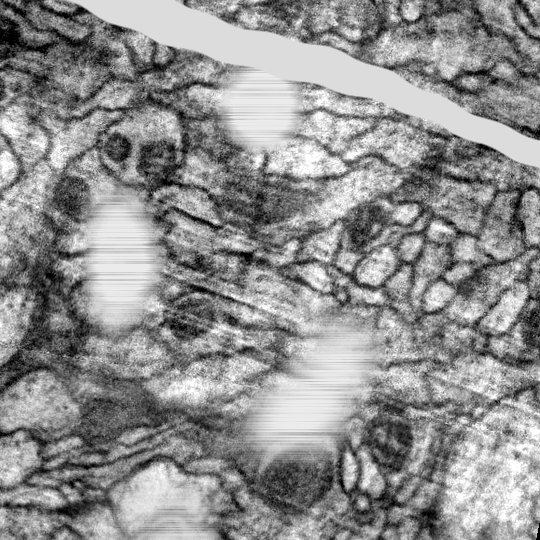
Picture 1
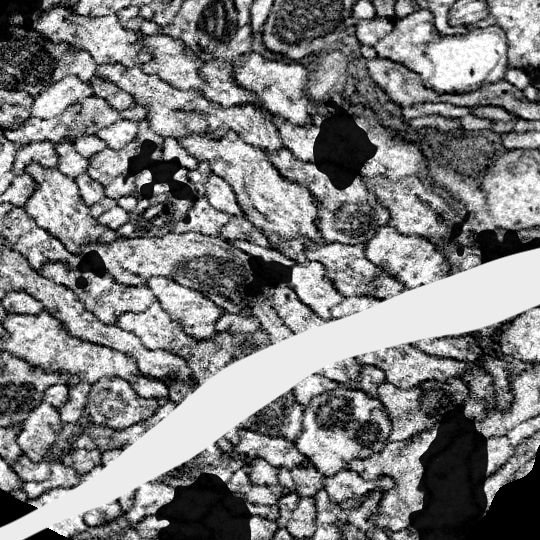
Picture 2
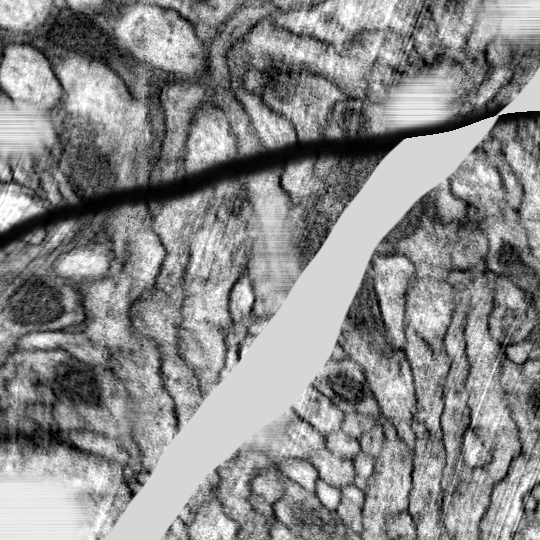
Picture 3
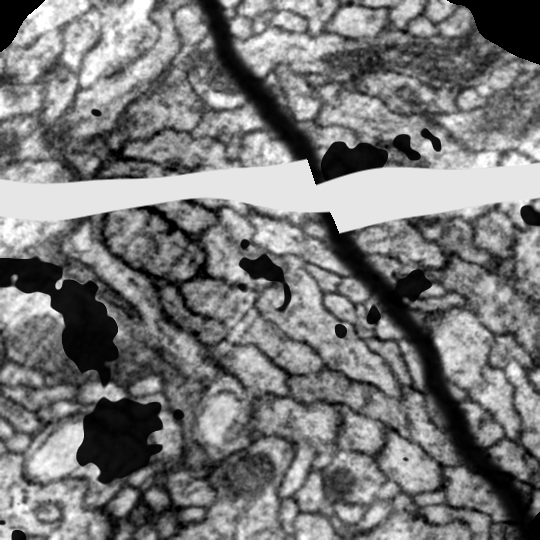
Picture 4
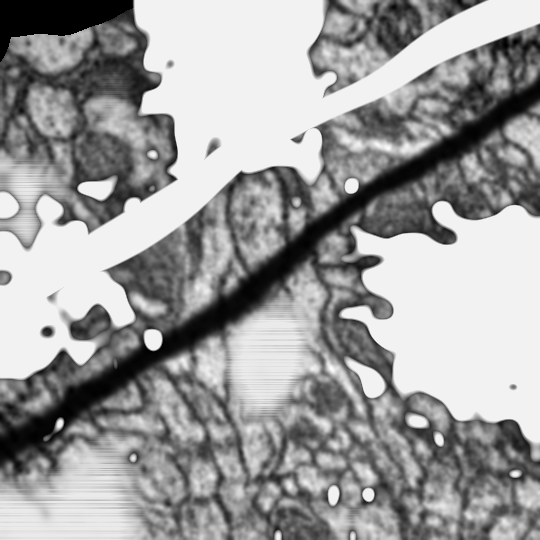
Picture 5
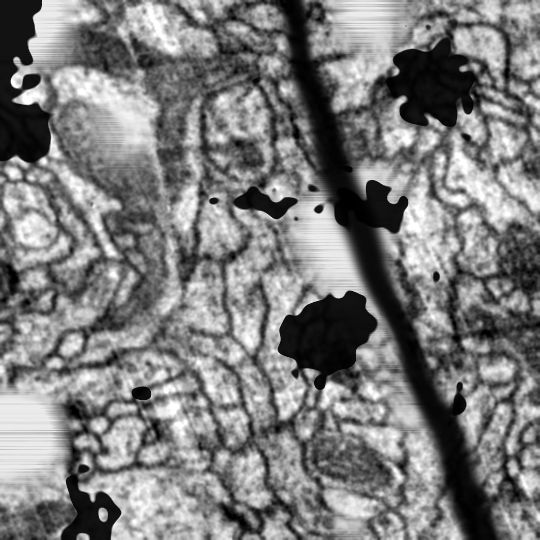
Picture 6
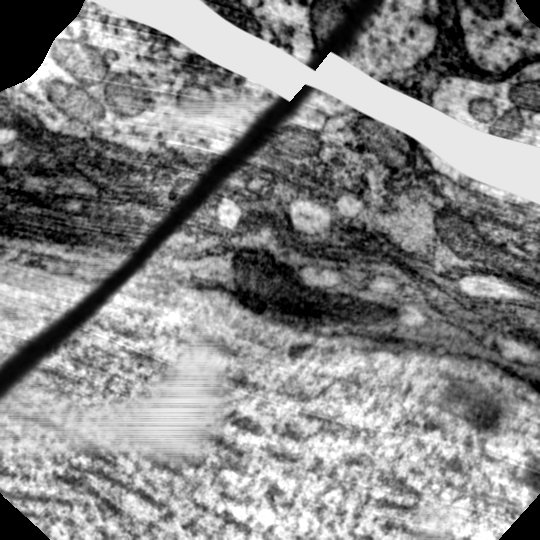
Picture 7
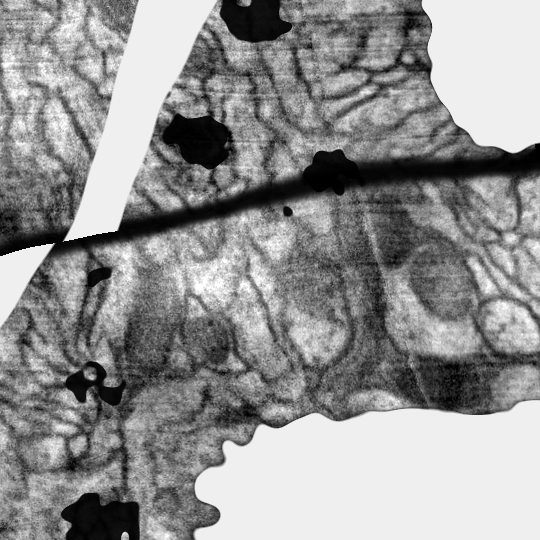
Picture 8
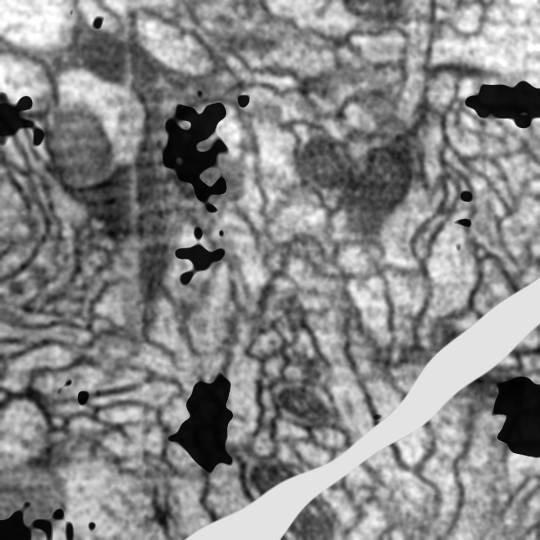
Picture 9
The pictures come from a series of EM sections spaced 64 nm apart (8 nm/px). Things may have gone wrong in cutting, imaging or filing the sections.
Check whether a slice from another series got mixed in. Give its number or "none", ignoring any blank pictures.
7

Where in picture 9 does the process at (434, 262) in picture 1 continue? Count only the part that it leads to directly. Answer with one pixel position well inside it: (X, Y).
(314, 456)

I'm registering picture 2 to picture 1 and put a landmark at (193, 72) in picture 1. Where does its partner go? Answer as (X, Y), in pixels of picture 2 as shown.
(269, 477)

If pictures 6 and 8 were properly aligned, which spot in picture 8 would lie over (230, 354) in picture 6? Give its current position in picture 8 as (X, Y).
(299, 145)

